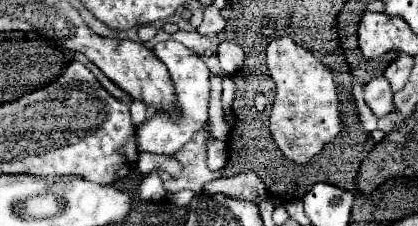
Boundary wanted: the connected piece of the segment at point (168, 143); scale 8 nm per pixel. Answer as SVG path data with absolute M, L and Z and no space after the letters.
M177 41L157 43L153 47L153 53L159 61L163 61L169 67L177 101L179 101L180 114L171 116L169 113L155 113L150 121L144 122L137 130L137 147L140 152L171 155L179 151L207 123L207 105L209 105L209 91L211 91L209 69L199 55L195 55L191 49L187 49Z

